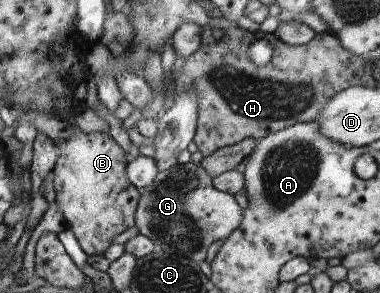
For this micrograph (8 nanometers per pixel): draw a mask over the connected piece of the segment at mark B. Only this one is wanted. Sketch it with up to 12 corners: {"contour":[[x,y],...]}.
{"contour":[[107,131],[57,138],[54,198],[89,255],[142,192]]}

